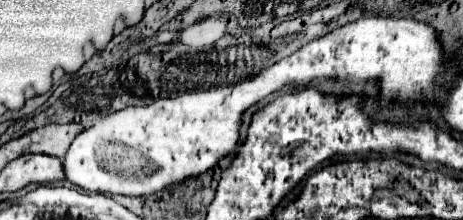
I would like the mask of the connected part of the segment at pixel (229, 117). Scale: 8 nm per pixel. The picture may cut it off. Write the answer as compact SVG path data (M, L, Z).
M360 18L312 40L292 56L236 86L184 91L168 100L156 100L150 106L130 106L108 114L74 138L62 158L64 176L88 192L154 194L188 176L202 174L234 152L244 110L282 86L292 82L308 84L316 76L338 78L350 84L380 80L382 104L390 96L406 102L424 90L434 90L432 80L442 64L442 46L428 24L412 18Z

